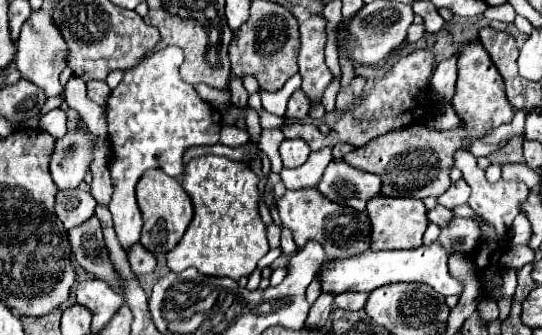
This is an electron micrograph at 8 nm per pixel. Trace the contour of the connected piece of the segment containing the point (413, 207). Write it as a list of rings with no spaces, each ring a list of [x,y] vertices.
[[[375,196],[367,202],[367,216],[371,226],[371,250],[409,250],[419,248],[423,244],[423,234],[429,226],[427,208],[423,200],[415,198],[391,198],[391,196]]]

